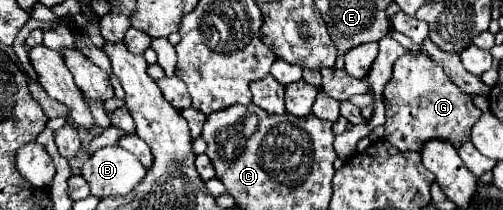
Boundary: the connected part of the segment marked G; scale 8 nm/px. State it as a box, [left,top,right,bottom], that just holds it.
[383,51,481,151]

